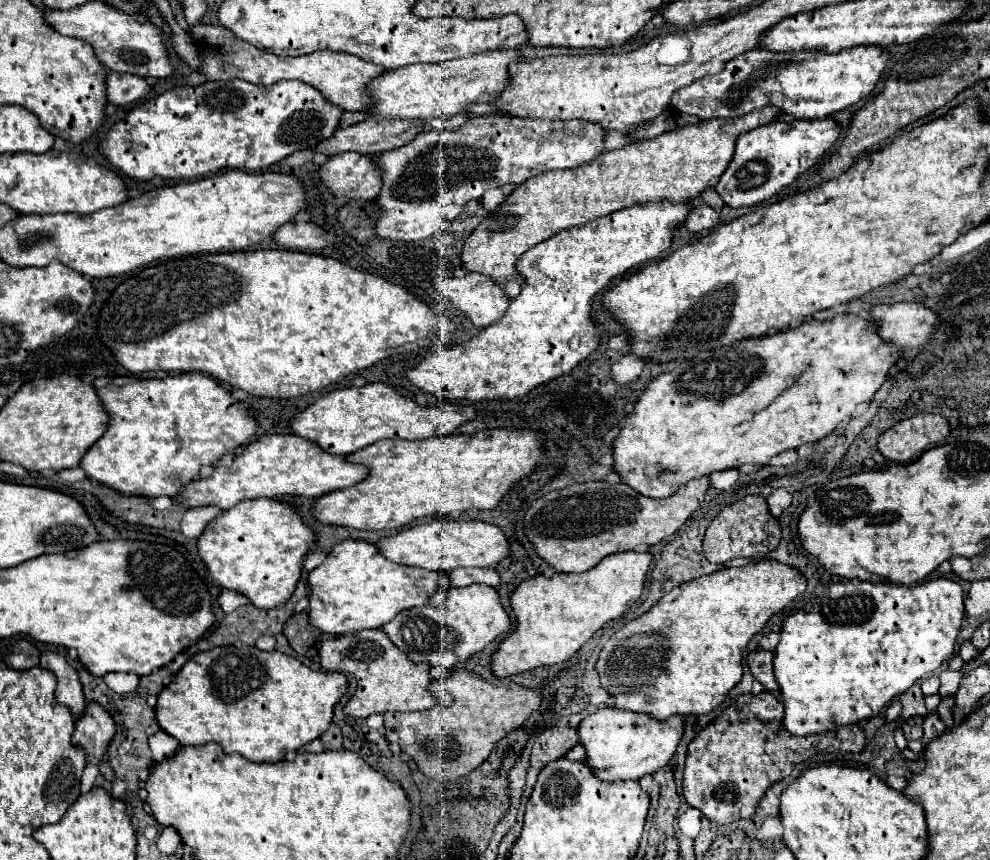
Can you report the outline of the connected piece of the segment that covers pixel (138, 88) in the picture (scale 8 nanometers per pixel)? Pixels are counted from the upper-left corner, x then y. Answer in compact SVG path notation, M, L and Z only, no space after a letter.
M108 74L108 102L118 106L128 106L144 100L144 96L150 92L150 86L144 78L136 78L134 74Z

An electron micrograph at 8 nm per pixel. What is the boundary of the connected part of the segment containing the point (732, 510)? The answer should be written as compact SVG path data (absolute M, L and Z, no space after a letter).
M746 496L726 506L708 526L704 536L704 558L712 564L726 564L736 558L754 558L772 552L782 538L778 520L770 514L762 496Z

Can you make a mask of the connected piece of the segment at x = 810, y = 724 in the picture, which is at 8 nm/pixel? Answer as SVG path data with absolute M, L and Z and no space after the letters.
M948 578L928 580L916 586L836 582L814 602L788 616L780 644L774 652L774 672L782 692L784 728L796 736L836 732L840 726L858 724L884 710L890 700L906 692L916 680L926 678L946 658L954 656L956 636L962 630L964 596L958 582Z

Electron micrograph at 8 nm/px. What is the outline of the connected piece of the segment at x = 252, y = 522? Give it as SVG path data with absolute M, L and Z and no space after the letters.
M256 498L242 500L214 518L198 538L198 554L206 562L210 576L224 588L250 598L258 608L286 604L302 574L304 556L316 542L316 532L302 520L298 510L282 500Z

